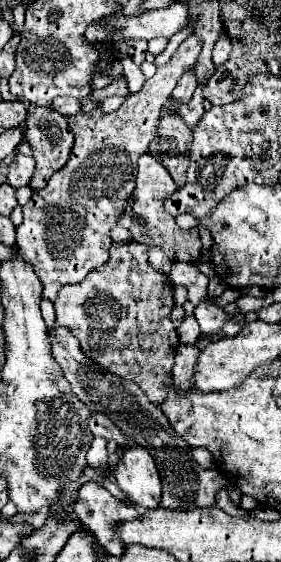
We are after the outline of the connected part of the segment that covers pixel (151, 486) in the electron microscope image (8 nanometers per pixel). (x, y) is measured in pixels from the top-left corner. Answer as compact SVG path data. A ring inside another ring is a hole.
M128 448L114 470L114 478L120 490L126 492L136 506L144 510L158 508L162 494L160 474L144 448Z

